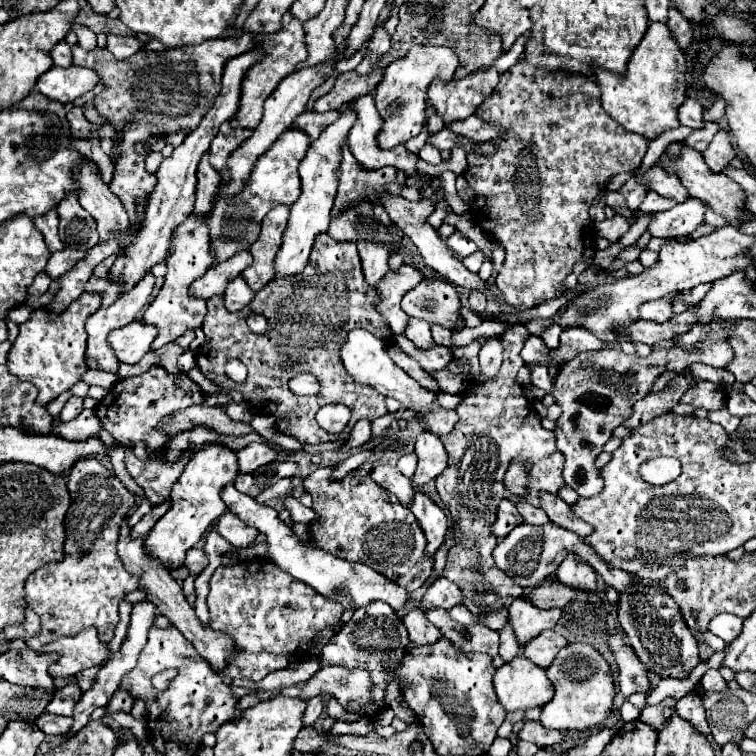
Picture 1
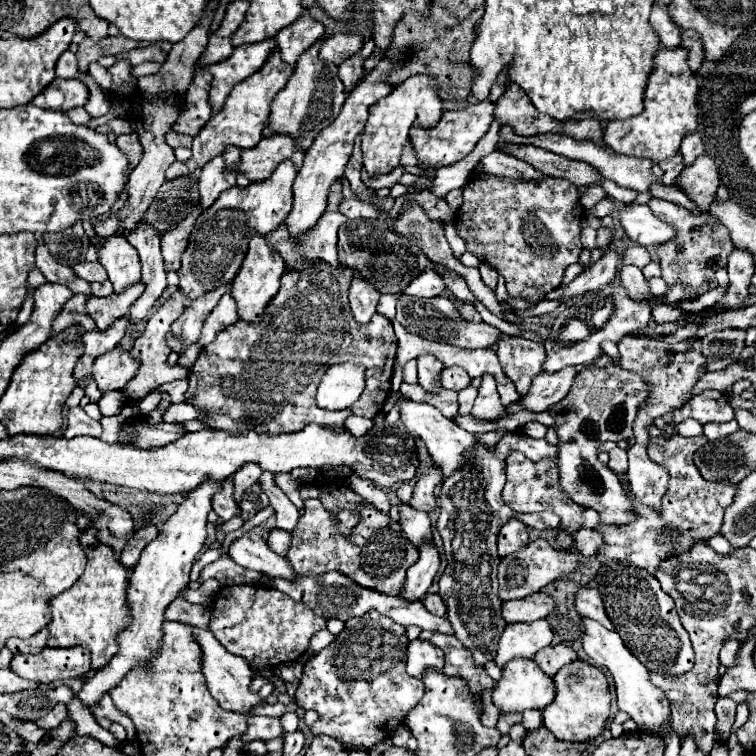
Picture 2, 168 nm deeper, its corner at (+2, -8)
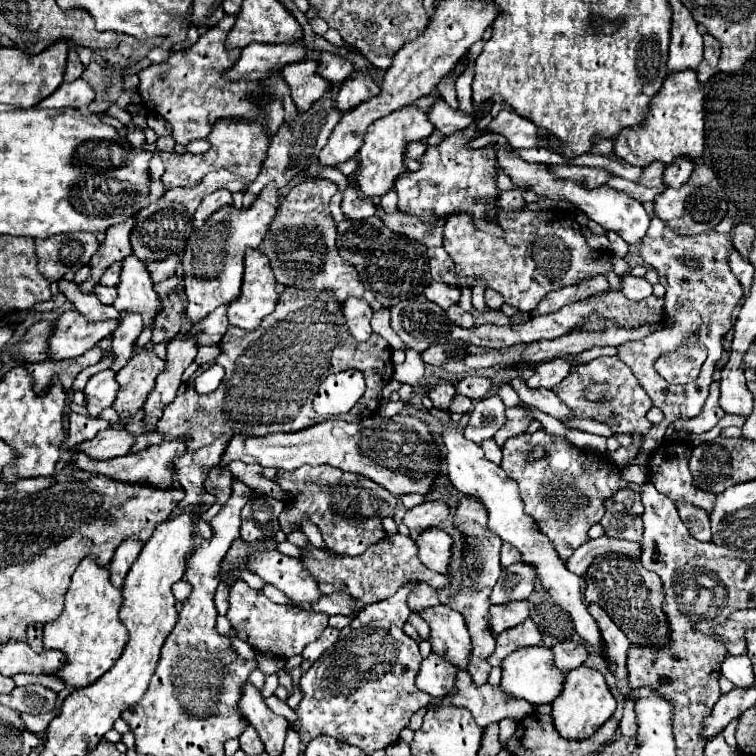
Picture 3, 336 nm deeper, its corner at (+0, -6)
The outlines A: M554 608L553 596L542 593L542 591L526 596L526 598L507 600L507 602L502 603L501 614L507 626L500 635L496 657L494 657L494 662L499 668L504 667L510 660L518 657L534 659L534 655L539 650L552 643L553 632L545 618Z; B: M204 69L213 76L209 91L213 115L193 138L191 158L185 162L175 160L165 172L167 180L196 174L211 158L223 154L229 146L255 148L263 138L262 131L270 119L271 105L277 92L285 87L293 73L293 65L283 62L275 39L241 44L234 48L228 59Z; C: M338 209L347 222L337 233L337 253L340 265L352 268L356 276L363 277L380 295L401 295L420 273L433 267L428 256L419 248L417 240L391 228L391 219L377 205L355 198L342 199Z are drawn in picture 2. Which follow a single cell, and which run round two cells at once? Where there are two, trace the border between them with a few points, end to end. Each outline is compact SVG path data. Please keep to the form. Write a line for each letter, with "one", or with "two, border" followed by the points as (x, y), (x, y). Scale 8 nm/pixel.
A: two, border (544, 619), (525, 621), (506, 624)
B: two, border (278, 49), (269, 55), (259, 69), (242, 79), (213, 114)
C: two, border (380, 211), (378, 216), (374, 218), (355, 217), (347, 219)

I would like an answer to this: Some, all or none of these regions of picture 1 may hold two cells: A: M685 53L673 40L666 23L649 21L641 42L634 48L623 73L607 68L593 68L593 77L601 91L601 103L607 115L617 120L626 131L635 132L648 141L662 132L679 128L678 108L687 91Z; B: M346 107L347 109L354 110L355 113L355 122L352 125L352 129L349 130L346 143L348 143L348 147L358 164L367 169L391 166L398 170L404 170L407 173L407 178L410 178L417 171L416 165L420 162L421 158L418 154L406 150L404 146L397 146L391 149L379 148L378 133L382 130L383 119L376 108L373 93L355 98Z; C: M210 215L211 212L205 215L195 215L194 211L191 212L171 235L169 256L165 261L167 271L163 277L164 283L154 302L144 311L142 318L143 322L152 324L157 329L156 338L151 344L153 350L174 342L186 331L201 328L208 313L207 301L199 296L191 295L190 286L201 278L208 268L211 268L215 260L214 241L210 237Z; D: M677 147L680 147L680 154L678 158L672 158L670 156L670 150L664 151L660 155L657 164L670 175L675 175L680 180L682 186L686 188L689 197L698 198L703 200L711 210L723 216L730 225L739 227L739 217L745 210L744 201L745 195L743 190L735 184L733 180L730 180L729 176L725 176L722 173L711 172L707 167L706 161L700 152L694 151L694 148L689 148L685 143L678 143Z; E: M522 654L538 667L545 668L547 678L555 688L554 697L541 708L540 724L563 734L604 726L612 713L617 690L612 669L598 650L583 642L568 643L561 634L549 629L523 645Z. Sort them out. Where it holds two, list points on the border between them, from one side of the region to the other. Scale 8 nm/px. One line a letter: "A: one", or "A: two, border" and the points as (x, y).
A: one
B: one
C: one
D: one
E: two, border (569, 643), (553, 657), (552, 662), (545, 669)

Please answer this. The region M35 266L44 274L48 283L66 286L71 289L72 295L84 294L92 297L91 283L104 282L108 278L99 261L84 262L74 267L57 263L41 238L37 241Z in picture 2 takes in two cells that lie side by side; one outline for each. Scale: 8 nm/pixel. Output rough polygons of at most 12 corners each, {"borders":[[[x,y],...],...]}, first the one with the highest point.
{"borders":[[[38,238],[35,266],[48,283],[71,289],[72,295],[92,297],[91,282],[73,267],[57,263]],[[99,261],[77,264],[73,272],[91,283],[108,278]]]}

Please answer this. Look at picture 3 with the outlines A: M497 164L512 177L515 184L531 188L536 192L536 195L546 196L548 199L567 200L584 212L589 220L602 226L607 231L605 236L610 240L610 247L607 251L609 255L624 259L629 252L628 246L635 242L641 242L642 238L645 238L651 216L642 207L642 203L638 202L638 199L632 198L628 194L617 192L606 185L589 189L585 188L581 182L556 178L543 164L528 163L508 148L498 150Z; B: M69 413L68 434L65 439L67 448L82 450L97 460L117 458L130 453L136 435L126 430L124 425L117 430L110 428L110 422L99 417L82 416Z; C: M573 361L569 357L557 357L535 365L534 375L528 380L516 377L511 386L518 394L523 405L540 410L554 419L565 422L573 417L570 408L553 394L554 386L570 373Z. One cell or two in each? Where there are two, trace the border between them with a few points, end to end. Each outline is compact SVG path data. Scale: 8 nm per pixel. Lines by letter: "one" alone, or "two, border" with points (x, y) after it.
A: two, border (607, 231), (613, 229), (629, 244)
B: two, border (109, 428), (102, 429), (90, 439), (76, 445), (73, 449)
C: two, border (527, 380), (526, 382), (531, 387), (540, 386), (550, 389)

